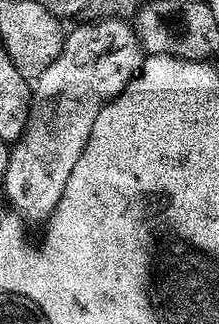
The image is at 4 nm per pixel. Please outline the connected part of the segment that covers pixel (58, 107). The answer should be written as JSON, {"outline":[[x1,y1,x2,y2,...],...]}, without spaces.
{"outline":[[103,17,93,21,85,24,83,32,75,39,76,45,83,47,83,52,79,56,70,53,59,55,32,82,27,126,31,128,31,145,37,151,75,151,77,147,85,147,98,113,109,100,115,99,127,87,129,80,136,74,137,65,144,62,145,52,134,28,126,20]]}

